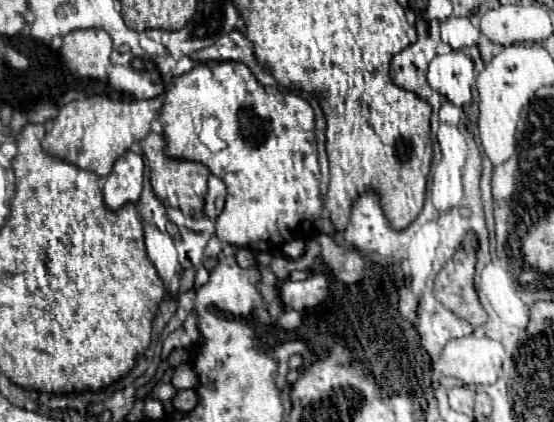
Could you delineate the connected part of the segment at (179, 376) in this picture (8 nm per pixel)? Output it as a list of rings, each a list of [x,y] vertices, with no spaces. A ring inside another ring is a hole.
[[[181,363],[175,367],[171,383],[173,383],[175,389],[196,389],[199,387],[199,379],[193,371],[192,366],[188,363]]]

